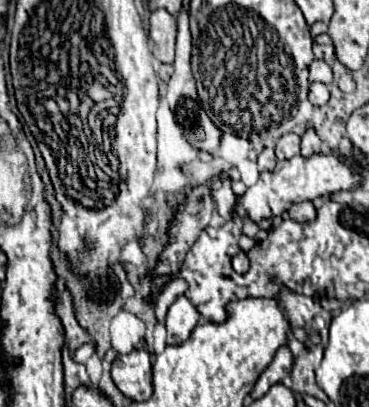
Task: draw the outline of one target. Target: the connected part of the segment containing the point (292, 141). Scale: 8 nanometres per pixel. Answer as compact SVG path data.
M287 133L283 135L279 141L277 141L277 147L275 147L275 153L277 153L277 159L283 161L283 159L291 159L295 155L299 155L299 135L297 133Z

